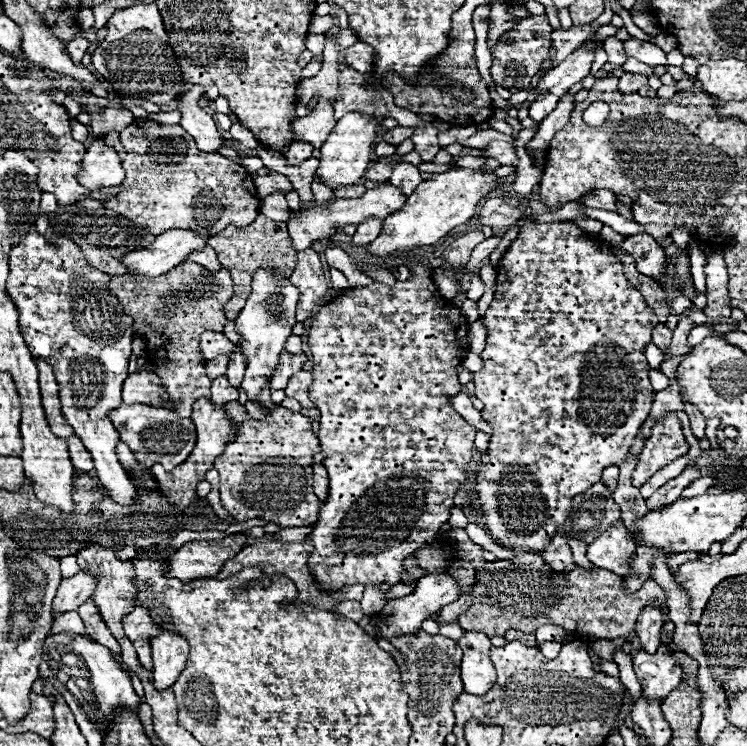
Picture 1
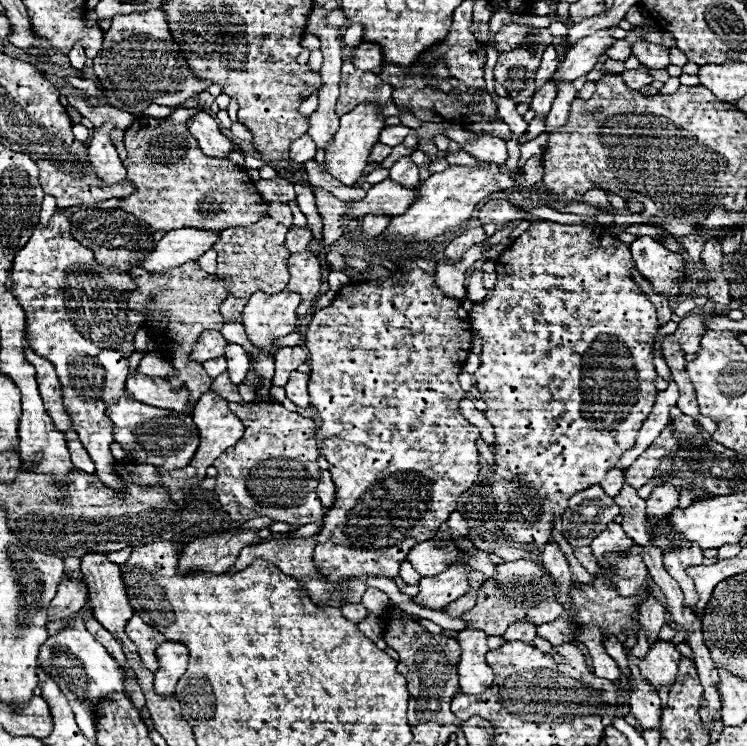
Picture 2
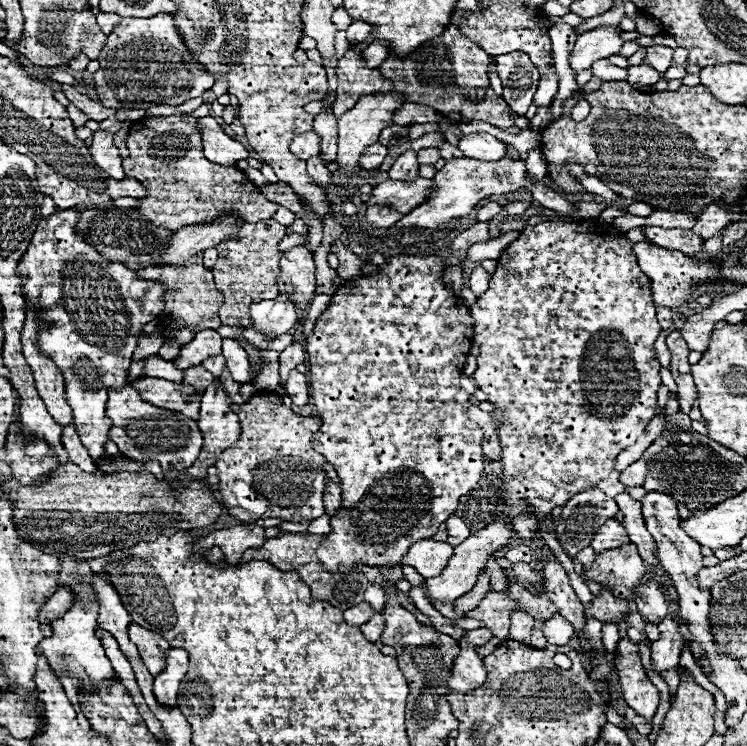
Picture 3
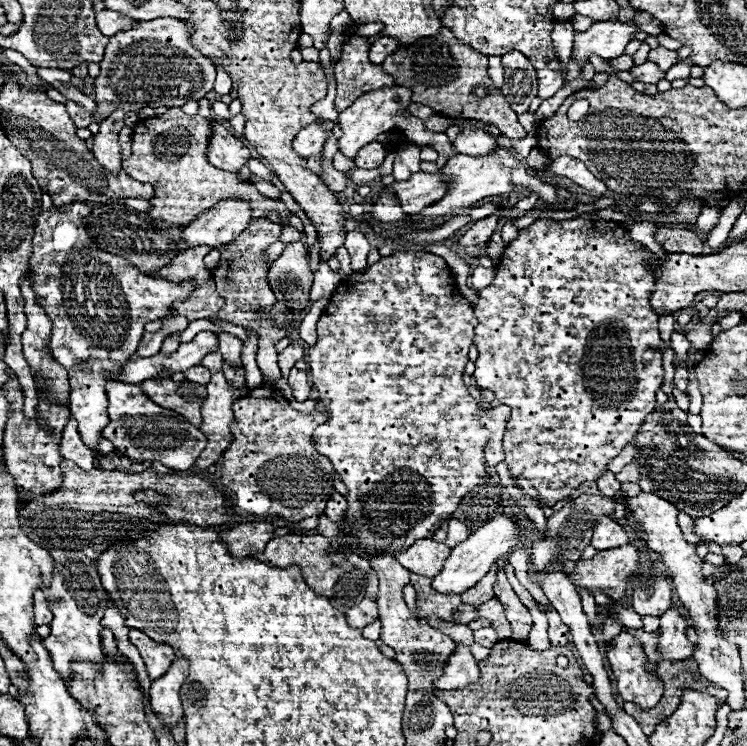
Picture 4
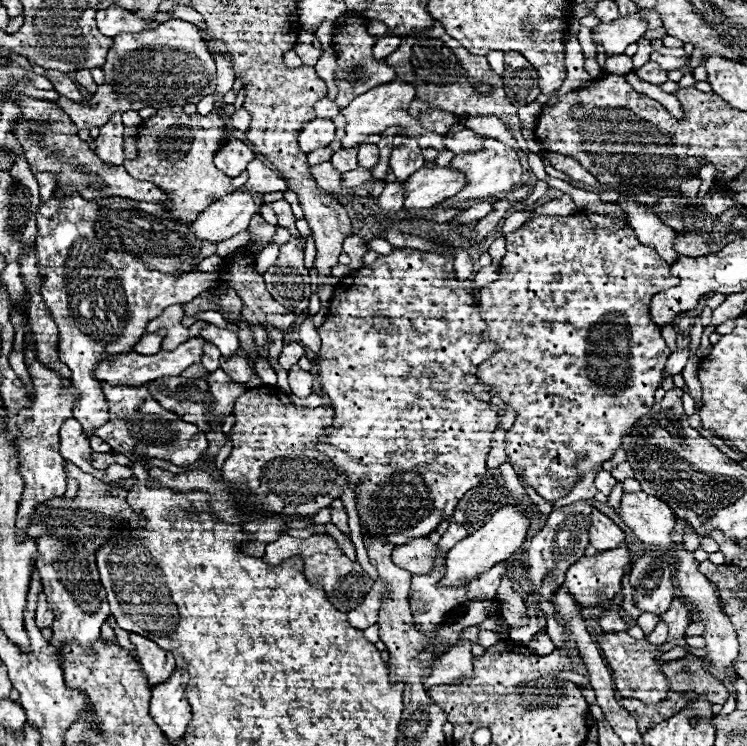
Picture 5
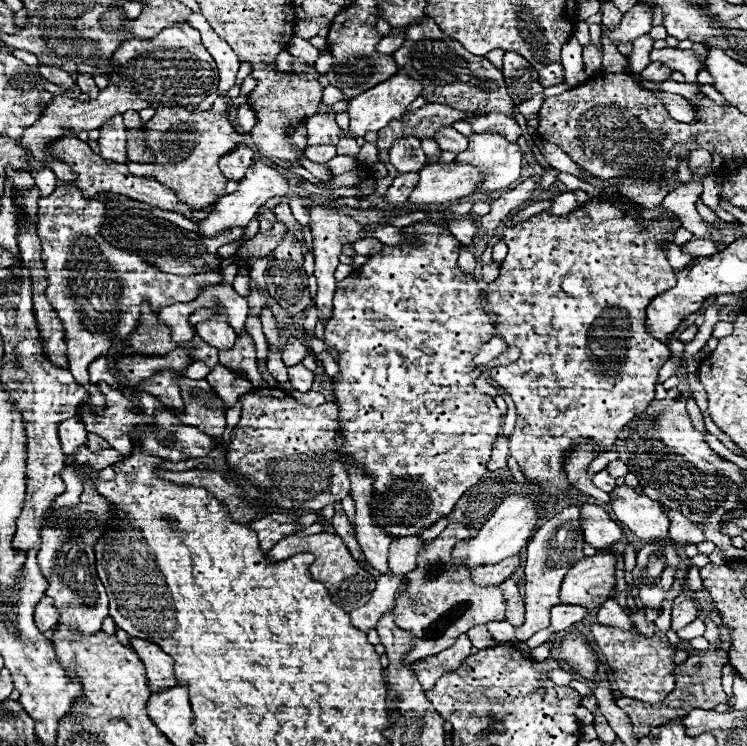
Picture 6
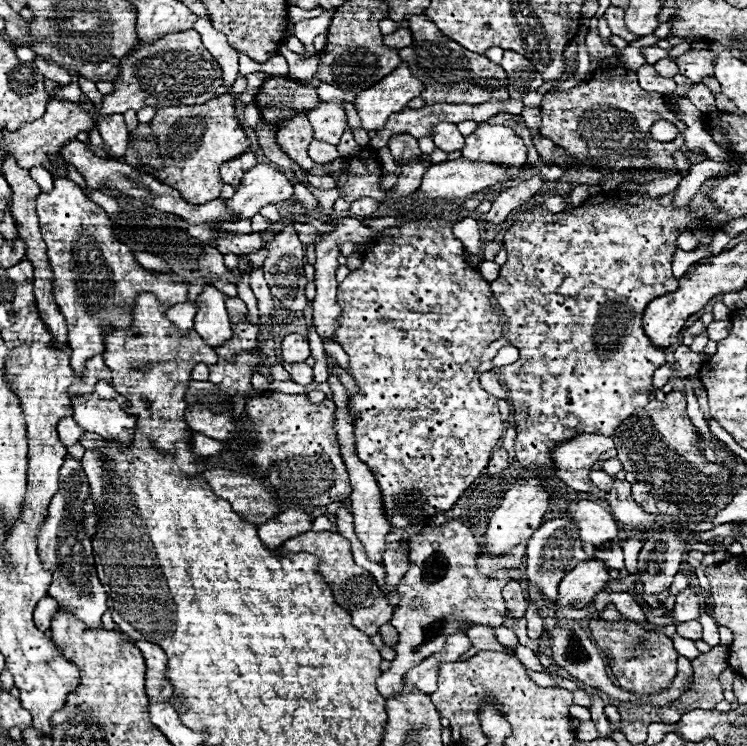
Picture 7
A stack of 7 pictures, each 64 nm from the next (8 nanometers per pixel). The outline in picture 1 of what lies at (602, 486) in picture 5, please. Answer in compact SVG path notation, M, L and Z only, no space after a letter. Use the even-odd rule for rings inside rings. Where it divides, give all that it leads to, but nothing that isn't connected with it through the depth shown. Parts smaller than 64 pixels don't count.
M608 466L608 468L604 468L604 472L602 472L602 482L614 492L616 486L618 486L618 466Z

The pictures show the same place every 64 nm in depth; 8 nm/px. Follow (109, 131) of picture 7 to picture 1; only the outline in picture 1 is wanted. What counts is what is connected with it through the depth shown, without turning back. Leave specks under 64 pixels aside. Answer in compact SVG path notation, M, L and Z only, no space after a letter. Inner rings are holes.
M96 138L94 144L86 150L82 168L76 178L88 190L112 188L122 184L124 168L120 166L116 150L110 146L104 146L102 138Z

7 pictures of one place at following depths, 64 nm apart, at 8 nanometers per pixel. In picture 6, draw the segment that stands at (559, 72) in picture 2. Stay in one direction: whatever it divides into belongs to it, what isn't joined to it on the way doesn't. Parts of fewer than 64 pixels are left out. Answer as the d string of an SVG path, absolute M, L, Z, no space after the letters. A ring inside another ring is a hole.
M636 4L624 14L620 24L612 30L606 30L612 42L634 42L638 36L648 34L652 28L652 6Z

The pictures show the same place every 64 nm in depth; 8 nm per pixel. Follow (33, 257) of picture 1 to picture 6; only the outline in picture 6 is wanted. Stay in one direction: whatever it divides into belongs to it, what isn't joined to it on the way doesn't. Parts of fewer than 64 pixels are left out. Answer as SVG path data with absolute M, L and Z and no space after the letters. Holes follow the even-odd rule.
M58 182L56 190L38 200L38 236L42 242L42 262L48 272L46 298L56 310L66 340L66 358L74 380L88 390L88 404L84 404L78 416L86 416L104 410L104 394L96 384L88 380L88 366L114 348L114 340L120 338L122 346L128 336L140 324L140 308L148 304L154 312L160 308L190 302L198 296L200 288L222 282L216 272L204 272L194 276L164 274L158 268L146 264L128 250L110 246L102 234L100 224L104 222L104 204L98 200L86 200L82 192L70 182Z

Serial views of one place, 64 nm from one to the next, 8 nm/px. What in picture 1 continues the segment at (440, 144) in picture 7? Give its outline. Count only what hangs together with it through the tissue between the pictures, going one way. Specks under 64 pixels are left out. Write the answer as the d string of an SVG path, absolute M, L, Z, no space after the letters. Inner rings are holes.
M490 142L488 146L484 146L482 156L496 158L504 166L518 166L516 148L512 144L508 144L508 142Z

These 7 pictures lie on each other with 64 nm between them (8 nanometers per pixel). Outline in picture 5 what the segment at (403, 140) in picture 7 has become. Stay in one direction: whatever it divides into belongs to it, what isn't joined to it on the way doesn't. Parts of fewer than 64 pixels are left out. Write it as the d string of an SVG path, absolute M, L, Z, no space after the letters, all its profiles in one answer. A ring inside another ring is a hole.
M406 138L400 146L396 146L392 150L390 166L392 166L394 174L396 174L396 178L400 178L400 180L406 180L408 176L412 176L412 172L422 168L422 164L424 164L422 148L412 138Z

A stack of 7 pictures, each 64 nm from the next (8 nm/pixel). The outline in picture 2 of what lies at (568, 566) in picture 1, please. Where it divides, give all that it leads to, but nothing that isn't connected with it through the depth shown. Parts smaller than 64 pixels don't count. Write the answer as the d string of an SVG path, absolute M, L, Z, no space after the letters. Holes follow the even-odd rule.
M548 542L542 550L542 566L558 586L558 602L568 606L568 590L572 584L572 568L558 542Z

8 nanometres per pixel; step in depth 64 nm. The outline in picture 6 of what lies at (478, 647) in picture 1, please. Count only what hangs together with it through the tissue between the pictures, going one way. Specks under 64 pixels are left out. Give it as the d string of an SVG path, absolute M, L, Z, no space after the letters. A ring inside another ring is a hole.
M462 634L462 636L458 636L454 646L446 648L444 652L438 652L436 656L428 656L422 662L418 662L414 666L414 670L416 670L416 676L422 684L422 688L430 690L438 678L460 668L464 664L464 660L470 656L470 648L472 648L472 642L468 640L466 634Z

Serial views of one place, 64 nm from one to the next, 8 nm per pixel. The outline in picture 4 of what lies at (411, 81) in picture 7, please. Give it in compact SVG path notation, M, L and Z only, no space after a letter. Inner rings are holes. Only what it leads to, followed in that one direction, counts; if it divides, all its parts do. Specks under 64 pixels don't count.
M390 86L390 88L382 88L382 90L374 90L374 92L366 92L364 96L360 96L358 100L354 100L354 104L350 108L346 108L344 112L338 114L338 126L342 128L342 136L338 140L340 144L340 152L346 158L356 158L358 150L370 142L376 140L378 134L394 130L394 128L402 128L402 132L412 140L418 142L420 146L432 146L440 156L444 158L452 158L458 152L452 148L450 140L446 138L446 134L434 134L428 132L422 124L422 120L408 116L406 114L406 106L410 104L410 96L412 92L408 92L408 88L398 88L398 86Z

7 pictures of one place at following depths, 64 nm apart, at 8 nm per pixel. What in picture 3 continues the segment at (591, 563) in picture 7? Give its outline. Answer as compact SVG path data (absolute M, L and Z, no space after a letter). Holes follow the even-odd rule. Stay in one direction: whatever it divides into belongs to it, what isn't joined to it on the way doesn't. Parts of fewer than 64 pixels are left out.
M634 544L626 548L616 548L612 552L600 552L592 564L592 568L584 568L588 580L598 584L606 584L614 596L630 598L634 588L646 574L646 566L638 556Z

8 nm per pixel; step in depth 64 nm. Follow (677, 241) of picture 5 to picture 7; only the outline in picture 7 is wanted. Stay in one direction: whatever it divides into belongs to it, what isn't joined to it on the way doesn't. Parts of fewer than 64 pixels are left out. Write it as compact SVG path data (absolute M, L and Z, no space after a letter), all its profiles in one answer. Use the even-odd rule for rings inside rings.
M718 230L715 232L710 245L710 254L716 255L724 251L728 245L729 240L729 236L723 230Z

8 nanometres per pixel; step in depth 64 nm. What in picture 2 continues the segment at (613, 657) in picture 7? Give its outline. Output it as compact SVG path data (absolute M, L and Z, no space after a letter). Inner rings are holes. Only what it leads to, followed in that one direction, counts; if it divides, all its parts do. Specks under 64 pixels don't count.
M628 654L628 664L630 664L630 672L632 672L632 680L634 680L634 688L630 688L630 708L634 718L642 724L644 730L660 730L662 722L662 708L660 708L660 698L656 694L656 690L646 684L640 678L638 672L638 658Z

